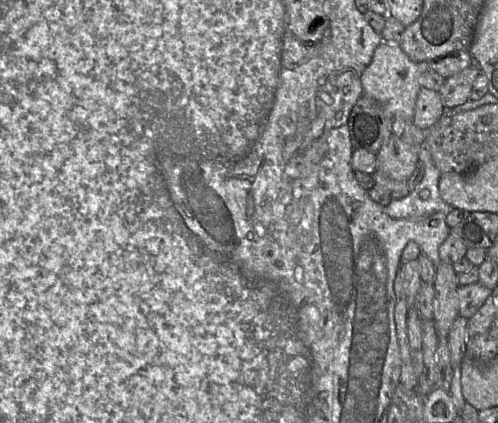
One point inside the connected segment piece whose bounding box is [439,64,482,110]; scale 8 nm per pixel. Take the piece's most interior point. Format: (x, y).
(456, 90)

